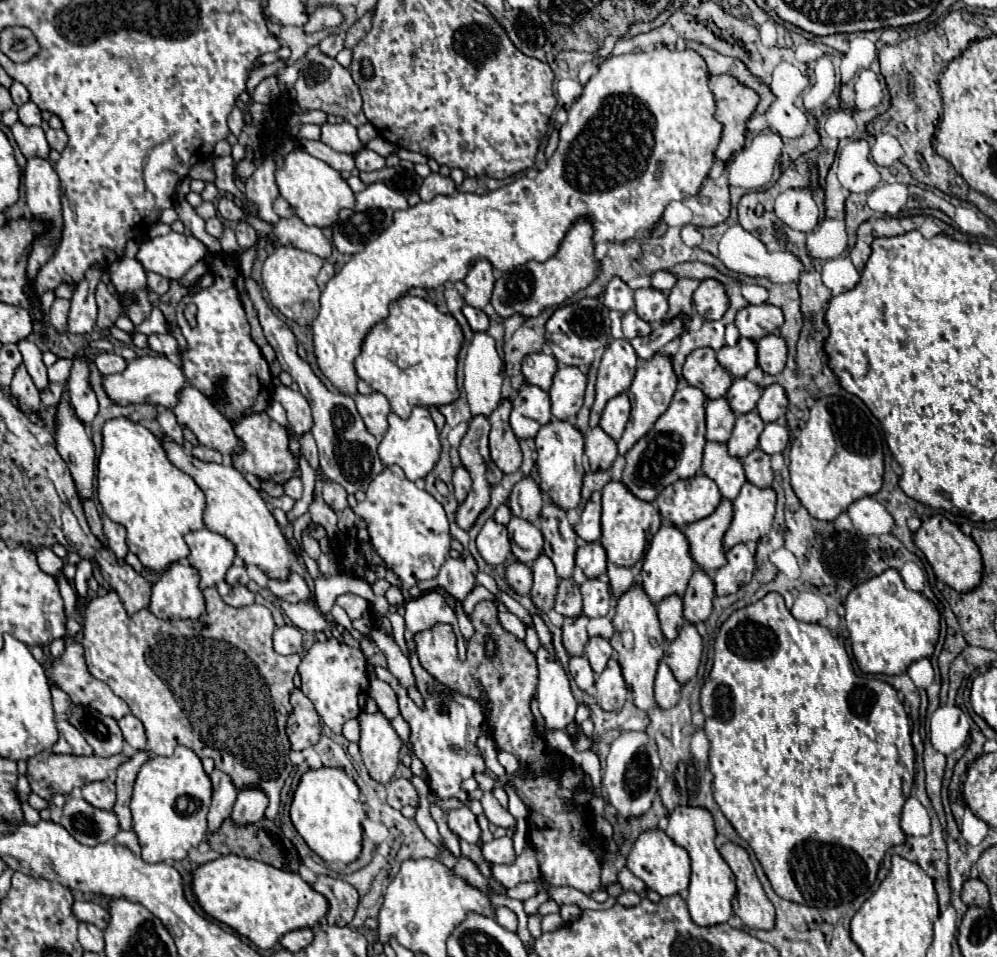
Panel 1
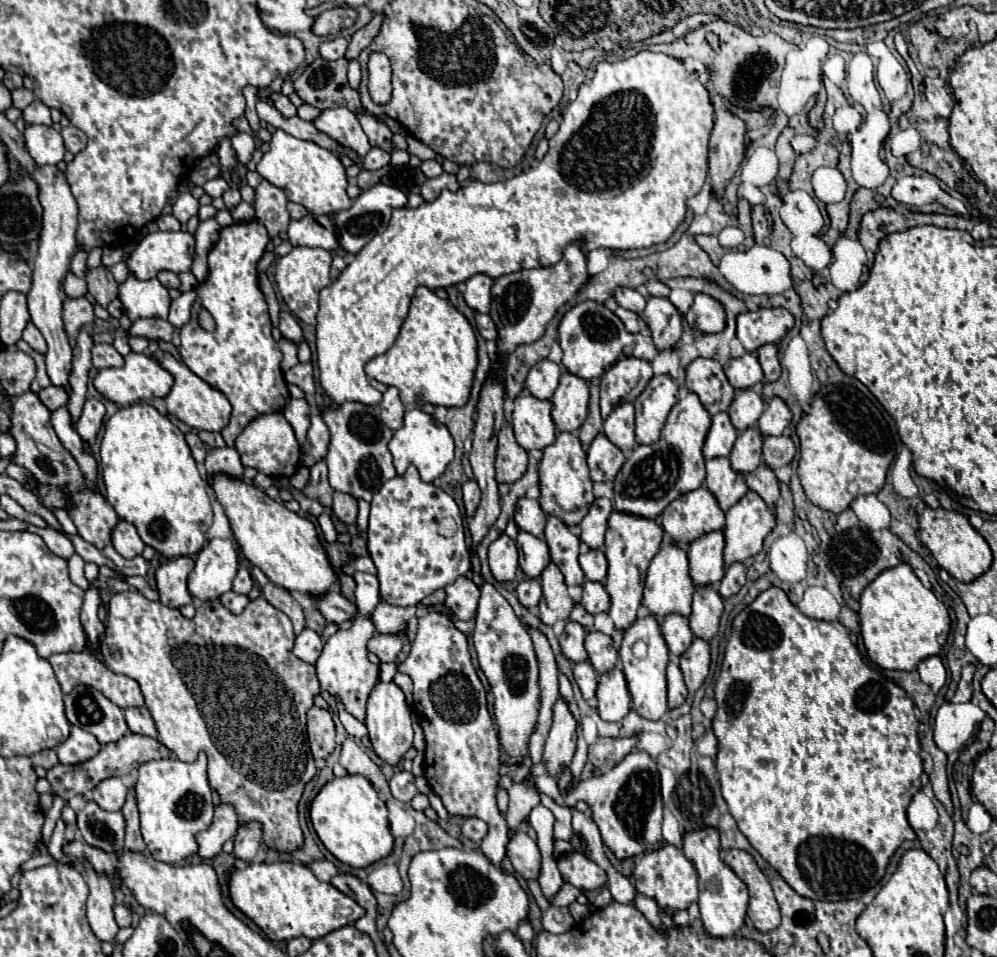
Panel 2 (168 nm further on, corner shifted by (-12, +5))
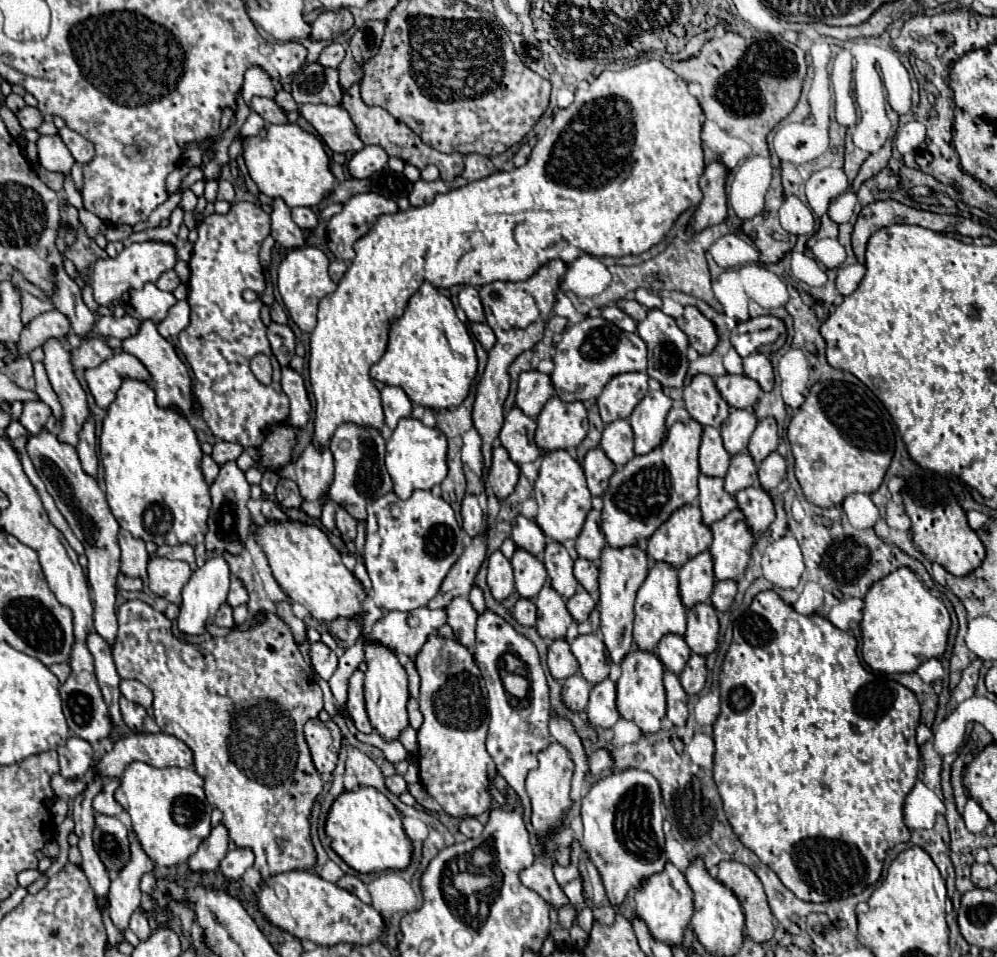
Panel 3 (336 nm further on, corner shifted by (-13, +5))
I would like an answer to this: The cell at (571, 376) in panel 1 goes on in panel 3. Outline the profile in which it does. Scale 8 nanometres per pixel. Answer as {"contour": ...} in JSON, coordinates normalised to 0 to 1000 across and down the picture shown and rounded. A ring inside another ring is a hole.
{"contour":[[[555,414],[539,435],[537,462],[543,470],[579,468],[591,449],[585,420],[563,420]]]}

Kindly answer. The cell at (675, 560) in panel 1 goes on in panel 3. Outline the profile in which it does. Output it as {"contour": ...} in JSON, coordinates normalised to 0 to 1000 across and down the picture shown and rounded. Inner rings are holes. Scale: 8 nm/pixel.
{"contour":[[[657,587],[651,594],[651,600],[645,608],[645,612],[639,619],[639,627],[637,627],[637,658],[635,658],[635,669],[639,671],[639,675],[643,679],[649,681],[657,681],[657,675],[661,673],[661,669],[671,662],[687,662],[687,654],[689,654],[689,635],[681,623],[681,604],[679,604],[679,596],[675,591],[671,591],[669,587]]]}

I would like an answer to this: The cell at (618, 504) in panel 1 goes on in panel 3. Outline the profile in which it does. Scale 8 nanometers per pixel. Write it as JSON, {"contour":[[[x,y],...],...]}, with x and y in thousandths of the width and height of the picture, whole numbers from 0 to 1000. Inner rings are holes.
{"contour":[[[605,571],[601,583],[601,639],[603,639],[603,660],[605,671],[613,683],[613,690],[621,694],[625,685],[635,677],[635,631],[647,600],[651,598],[651,579],[643,571]]]}

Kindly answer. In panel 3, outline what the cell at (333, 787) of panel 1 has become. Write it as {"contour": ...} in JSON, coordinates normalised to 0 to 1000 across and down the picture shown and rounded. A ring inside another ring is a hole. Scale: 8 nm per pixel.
{"contour":[[[360,821],[358,825],[346,825],[334,836],[328,857],[326,857],[326,871],[332,876],[332,886],[338,890],[338,894],[342,894],[358,911],[380,911],[388,907],[402,909],[412,899],[412,878],[408,876],[402,863],[400,846],[380,825],[374,825],[372,821]]]}

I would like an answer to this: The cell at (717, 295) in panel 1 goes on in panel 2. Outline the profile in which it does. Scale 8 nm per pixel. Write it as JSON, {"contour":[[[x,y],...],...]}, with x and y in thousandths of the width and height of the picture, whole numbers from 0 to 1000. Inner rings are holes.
{"contour":[[[698,307],[696,318],[688,326],[688,336],[700,349],[718,349],[728,341],[728,328],[722,316],[708,307]]]}

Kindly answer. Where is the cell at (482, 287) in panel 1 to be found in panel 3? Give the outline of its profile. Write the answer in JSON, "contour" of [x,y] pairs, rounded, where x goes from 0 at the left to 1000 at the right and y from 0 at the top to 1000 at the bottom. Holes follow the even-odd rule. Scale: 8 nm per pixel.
{"contour":[[[466,299],[460,305],[460,320],[466,324],[466,328],[472,336],[486,336],[486,326],[484,326],[484,318],[482,318],[478,301]]]}

